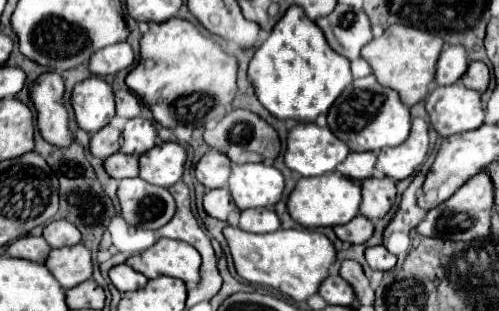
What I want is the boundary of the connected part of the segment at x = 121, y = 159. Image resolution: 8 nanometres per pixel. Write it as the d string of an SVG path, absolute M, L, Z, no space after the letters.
M114 153L104 161L104 171L114 179L136 177L138 175L138 157L124 155L124 153Z

